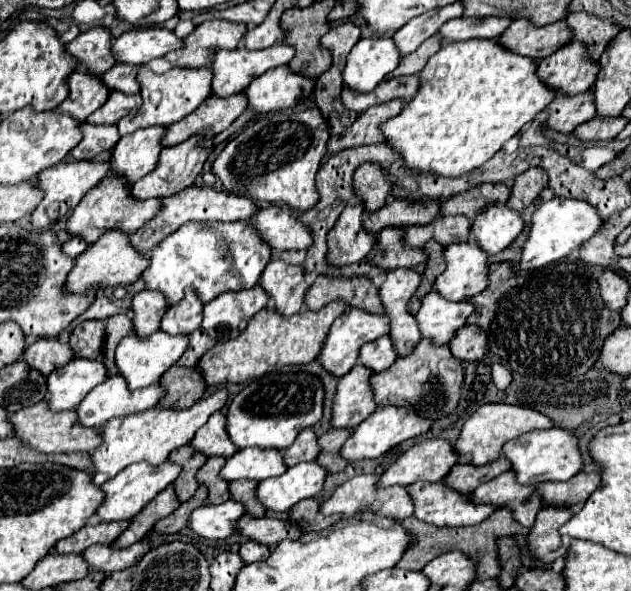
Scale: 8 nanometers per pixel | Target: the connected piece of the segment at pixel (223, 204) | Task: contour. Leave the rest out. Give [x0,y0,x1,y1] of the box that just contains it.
[130,187,258,253]

